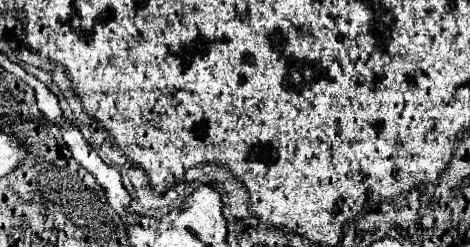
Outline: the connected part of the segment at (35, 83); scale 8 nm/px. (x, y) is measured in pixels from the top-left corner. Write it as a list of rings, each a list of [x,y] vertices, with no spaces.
[[[26,75],[24,81],[36,91],[38,109],[44,113],[44,117],[46,117],[50,123],[54,123],[54,125],[64,127],[66,121],[64,121],[64,117],[62,117],[62,109],[60,109],[60,105],[58,105],[56,95],[50,93],[50,89],[48,89],[44,83],[40,83],[36,77],[32,77],[32,75]]]

